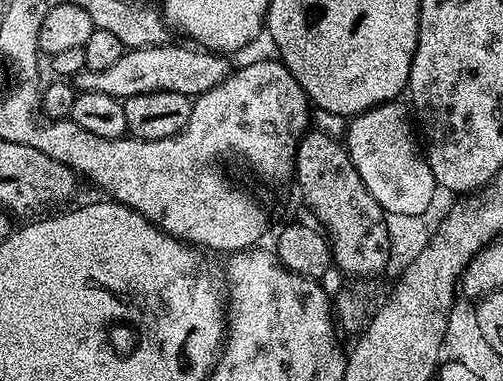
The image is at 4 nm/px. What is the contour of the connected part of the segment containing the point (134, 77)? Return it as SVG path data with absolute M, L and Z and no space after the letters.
M168 41L153 47L137 47L124 50L123 55L109 69L100 71L82 70L74 76L73 83L79 91L105 93L117 100L137 97L141 93L168 91L196 97L221 85L233 71L233 63L226 54L196 49L194 46L178 47Z

